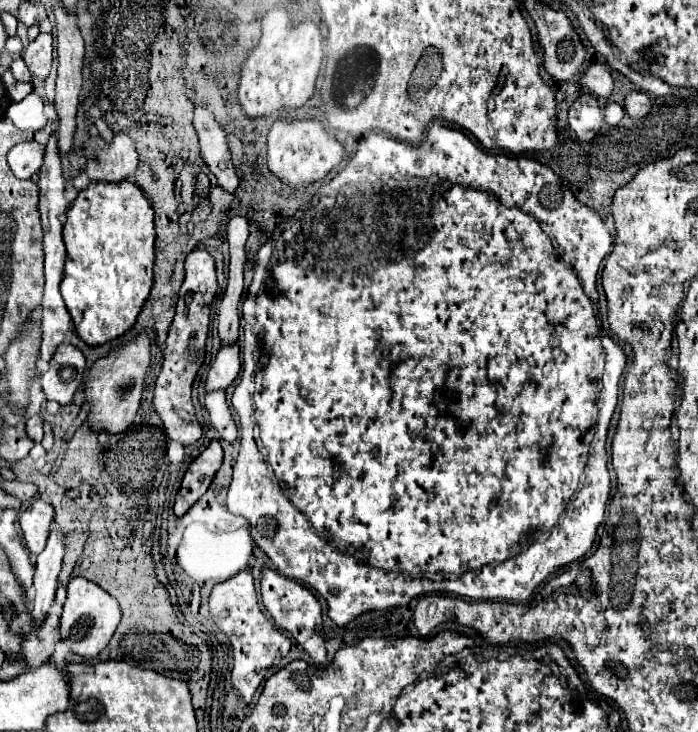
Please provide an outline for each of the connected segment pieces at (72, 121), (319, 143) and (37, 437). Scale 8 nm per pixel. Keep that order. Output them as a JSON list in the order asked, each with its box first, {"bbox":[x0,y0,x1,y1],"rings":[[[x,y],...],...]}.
[{"bbox":[54,1,84,155],"rings":[[[54,1],[54,19],[56,19],[56,53],[58,53],[58,77],[56,77],[56,139],[60,141],[60,155],[72,149],[72,139],[76,131],[76,111],[80,105],[82,91],[82,65],[84,65],[84,41],[76,27],[76,17],[68,15],[64,7]]]},{"bbox":[268,119,344,189],"rings":[[[276,119],[270,133],[268,133],[268,167],[290,189],[308,187],[314,181],[322,181],[342,161],[342,155],[344,155],[342,145],[318,121],[292,121],[284,129],[278,131],[278,119]]]},{"bbox":[26,413,42,441],"rings":[[[36,413],[26,421],[26,433],[34,439],[34,441],[42,441],[42,417]]]}]

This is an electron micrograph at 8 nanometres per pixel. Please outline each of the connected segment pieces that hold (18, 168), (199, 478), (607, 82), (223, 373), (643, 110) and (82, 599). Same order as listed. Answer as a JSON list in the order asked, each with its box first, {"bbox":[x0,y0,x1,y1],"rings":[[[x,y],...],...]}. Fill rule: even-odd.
[{"bbox":[8,141,44,179],"rings":[[[36,141],[18,143],[8,153],[8,165],[18,179],[30,179],[32,175],[38,175],[42,159],[44,147],[38,145]]]},{"bbox":[174,441,222,517],"rings":[[[212,441],[188,467],[182,485],[176,493],[176,501],[174,501],[174,513],[180,517],[184,515],[210,487],[212,477],[216,475],[216,471],[222,465],[222,445],[220,441]]]},{"bbox":[580,63,614,99],"rings":[[[592,63],[582,75],[580,75],[580,87],[582,91],[588,91],[592,95],[608,99],[614,89],[614,79],[610,75],[608,65],[604,63]]]},{"bbox":[206,341,240,391],"rings":[[[234,341],[232,345],[220,345],[216,359],[208,371],[206,377],[206,391],[214,391],[214,389],[228,389],[236,375],[240,371],[240,359],[238,359],[238,341]]]},{"bbox":[624,91,652,119],"rings":[[[630,91],[626,95],[624,109],[626,109],[626,113],[630,117],[640,119],[640,117],[644,117],[644,115],[650,113],[650,107],[652,107],[652,101],[650,101],[650,97],[646,93],[642,93],[642,91]]]},{"bbox":[60,577,120,657],"rings":[[[84,577],[70,579],[68,599],[64,603],[60,617],[60,635],[72,653],[78,653],[82,657],[98,655],[114,635],[118,621],[120,621],[120,607],[110,593],[106,593],[102,587]]]}]

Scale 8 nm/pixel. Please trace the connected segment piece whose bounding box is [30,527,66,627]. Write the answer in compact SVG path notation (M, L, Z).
M58 527L50 531L46 549L38 555L36 573L34 573L34 601L30 607L32 617L36 619L36 627L44 621L48 609L54 603L56 587L58 587L58 573L62 569L62 559L66 553L66 533Z

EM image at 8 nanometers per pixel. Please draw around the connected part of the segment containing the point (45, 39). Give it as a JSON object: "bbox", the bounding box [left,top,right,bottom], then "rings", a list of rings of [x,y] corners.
{"bbox":[24,33,52,79],"rings":[[[40,33],[24,51],[24,61],[32,75],[46,79],[52,67],[52,33]]]}

